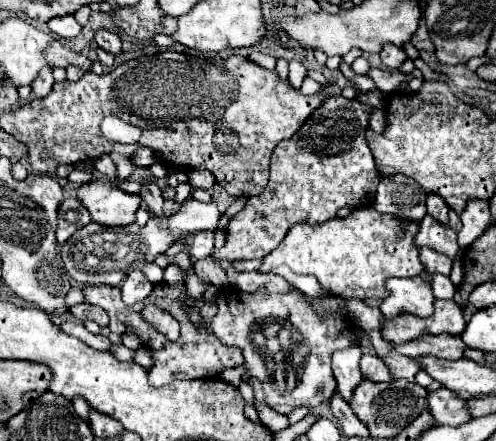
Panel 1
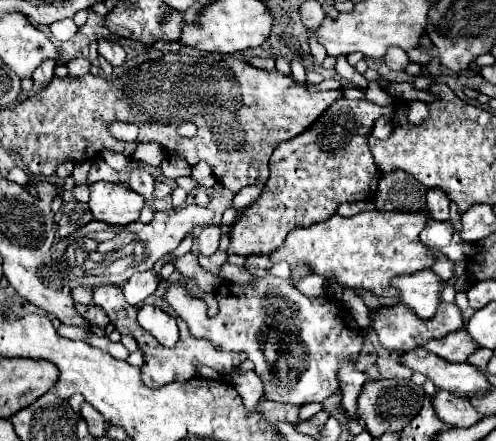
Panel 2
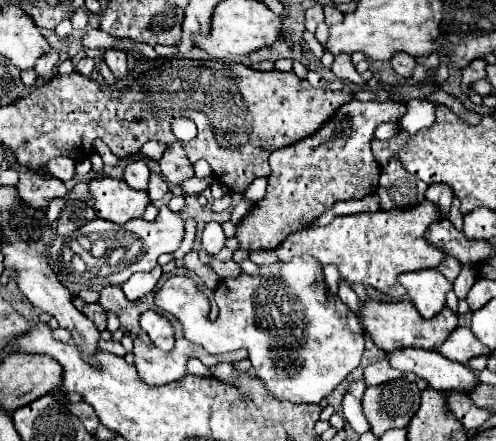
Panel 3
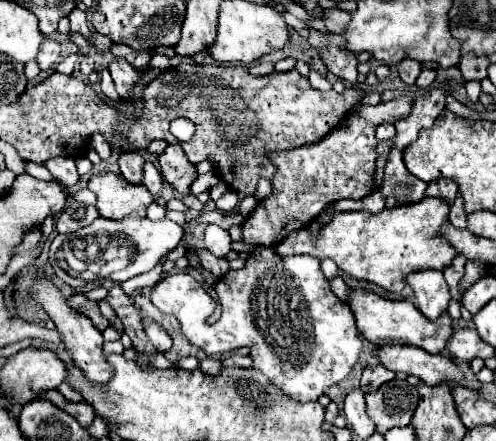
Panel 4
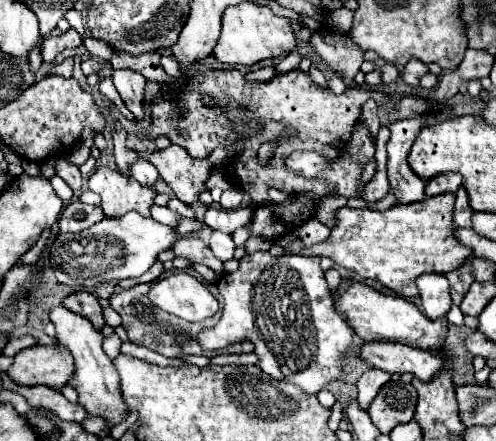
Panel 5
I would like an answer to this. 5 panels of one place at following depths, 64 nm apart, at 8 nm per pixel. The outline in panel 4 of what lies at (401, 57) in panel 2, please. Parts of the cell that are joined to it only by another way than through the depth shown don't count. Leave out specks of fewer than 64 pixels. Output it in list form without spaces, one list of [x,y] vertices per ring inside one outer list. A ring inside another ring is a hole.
[[[406,58],[406,60],[402,60],[402,62],[398,64],[398,74],[400,74],[402,82],[408,84],[408,86],[412,86],[412,84],[416,82],[420,70],[422,70],[422,64],[416,62],[416,60],[410,60],[410,58]]]

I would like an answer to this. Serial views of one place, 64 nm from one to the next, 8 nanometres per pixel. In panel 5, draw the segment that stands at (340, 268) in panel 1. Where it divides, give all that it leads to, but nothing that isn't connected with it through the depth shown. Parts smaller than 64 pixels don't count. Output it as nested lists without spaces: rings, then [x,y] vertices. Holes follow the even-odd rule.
[[[440,194],[434,198],[424,198],[416,204],[400,204],[390,210],[378,212],[370,208],[354,210],[340,208],[336,212],[336,228],[326,242],[320,242],[312,248],[302,248],[300,238],[296,238],[286,250],[290,254],[304,256],[328,256],[336,264],[354,270],[364,280],[376,280],[382,286],[390,288],[398,296],[414,298],[418,296],[416,278],[422,274],[448,274],[460,268],[472,250],[454,238],[454,194]]]

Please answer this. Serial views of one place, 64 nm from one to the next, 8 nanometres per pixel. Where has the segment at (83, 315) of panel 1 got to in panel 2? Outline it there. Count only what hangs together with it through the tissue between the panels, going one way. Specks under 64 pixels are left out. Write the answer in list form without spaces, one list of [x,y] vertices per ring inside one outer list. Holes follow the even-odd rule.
[[[76,304],[76,310],[86,318],[86,320],[90,320],[92,324],[96,324],[98,328],[106,328],[106,324],[110,322],[108,320],[108,316],[106,316],[106,312],[100,308],[100,306],[84,306],[84,304]]]

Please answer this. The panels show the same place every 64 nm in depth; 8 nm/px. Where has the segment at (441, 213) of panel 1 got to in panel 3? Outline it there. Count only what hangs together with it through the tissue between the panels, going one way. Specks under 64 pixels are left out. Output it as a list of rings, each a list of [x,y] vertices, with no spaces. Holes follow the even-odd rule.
[[[432,184],[426,190],[426,200],[432,200],[440,208],[442,218],[448,216],[450,206],[452,206],[452,198],[454,198],[454,192],[452,192],[452,188],[448,188],[448,184]]]

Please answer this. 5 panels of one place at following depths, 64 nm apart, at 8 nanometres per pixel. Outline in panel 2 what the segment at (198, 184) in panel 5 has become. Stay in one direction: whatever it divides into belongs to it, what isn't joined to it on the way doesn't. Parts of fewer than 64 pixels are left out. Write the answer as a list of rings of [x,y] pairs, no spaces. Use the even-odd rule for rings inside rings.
[[[172,154],[162,160],[160,170],[170,180],[176,180],[180,176],[190,176],[190,172],[192,172],[190,164],[184,164],[184,160],[180,160],[180,156],[172,156]]]

